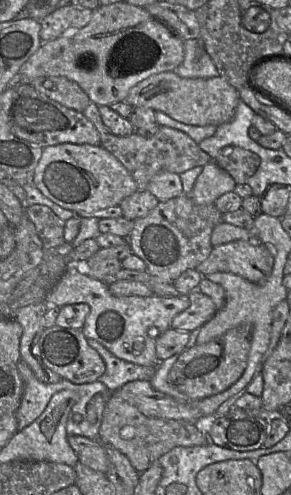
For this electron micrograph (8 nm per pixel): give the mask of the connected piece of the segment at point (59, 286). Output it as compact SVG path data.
M70 265L47 295L46 303L58 307L88 304L90 313L81 329L87 339L99 342L122 360L142 366L157 366L159 362L156 356L156 342L171 328L175 316L189 307L190 301L187 296L114 296L109 291L109 285L86 273L85 266Z

